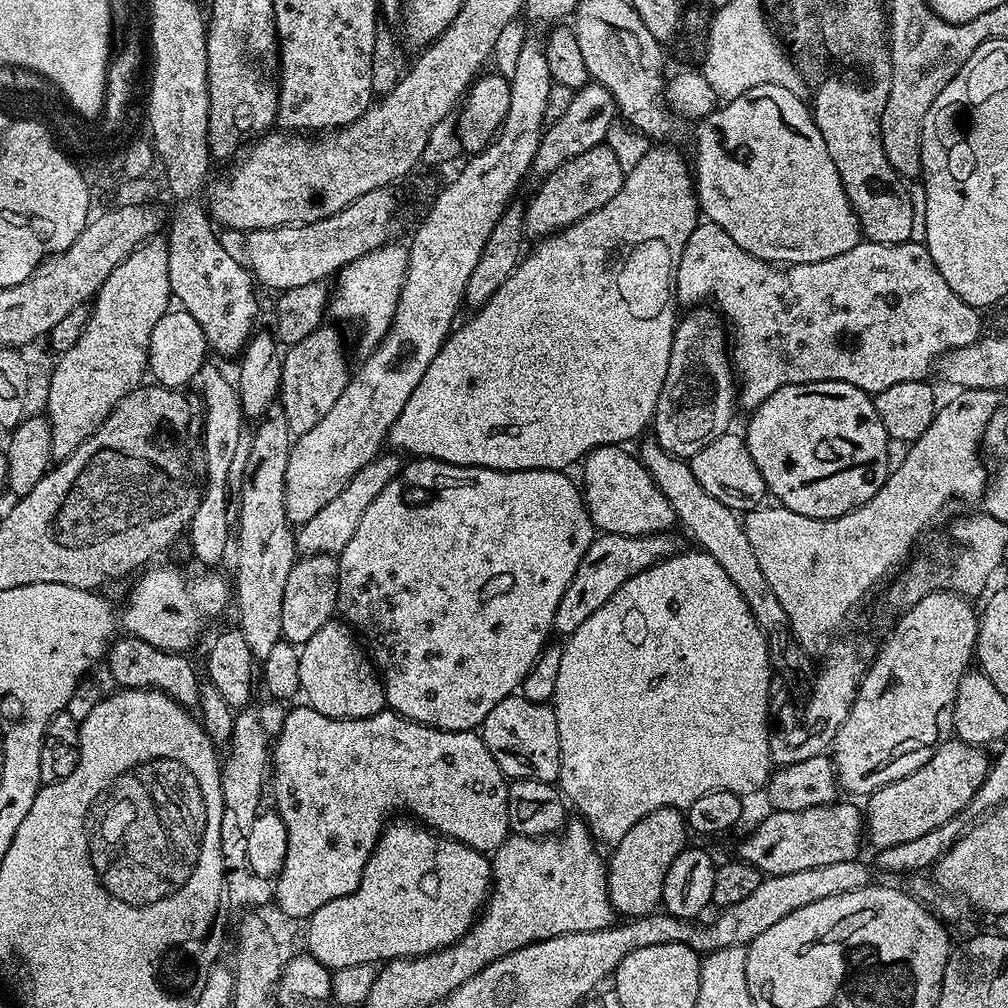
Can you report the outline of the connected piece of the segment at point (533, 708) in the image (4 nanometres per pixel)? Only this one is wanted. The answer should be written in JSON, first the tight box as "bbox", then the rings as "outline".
{"bbox":[482,694,560,784],"outline":[[[513,694],[502,698],[482,725],[484,744],[490,750],[494,762],[512,780],[541,780],[547,784],[560,779],[560,739],[556,709],[551,703],[530,702],[526,697]]]}

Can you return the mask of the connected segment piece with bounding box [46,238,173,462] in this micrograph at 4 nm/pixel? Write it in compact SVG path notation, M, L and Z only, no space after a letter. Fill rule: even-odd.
M153 238L139 244L114 270L110 270L110 278L102 282L102 286L90 304L88 321L74 346L59 353L56 369L48 380L48 425L50 426L50 450L53 461L65 460L114 410L116 403L132 391L141 387L148 369L148 347L150 334L154 326L169 311L168 300L173 299L168 278L168 242L164 238Z

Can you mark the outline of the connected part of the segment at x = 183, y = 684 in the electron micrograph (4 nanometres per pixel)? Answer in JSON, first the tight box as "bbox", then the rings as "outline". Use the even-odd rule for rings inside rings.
{"bbox":[106,634,201,710],"outline":[[[124,634],[109,644],[106,666],[110,674],[114,674],[120,688],[154,688],[157,692],[165,692],[183,708],[192,710],[199,705],[201,683],[188,658],[179,652],[167,652],[158,646],[150,646],[150,642],[142,642],[142,638],[137,636]]]}

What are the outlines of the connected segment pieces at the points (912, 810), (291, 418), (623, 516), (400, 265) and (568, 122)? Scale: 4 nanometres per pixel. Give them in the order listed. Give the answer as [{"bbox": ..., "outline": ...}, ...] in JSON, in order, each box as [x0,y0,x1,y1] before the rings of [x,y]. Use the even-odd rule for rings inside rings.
[{"bbox":[866,738,990,849],"outline":[[[949,738],[921,768],[871,793],[866,800],[866,836],[872,839],[873,849],[914,842],[914,838],[964,811],[988,773],[990,756],[984,752],[983,747]]]},{"bbox":[278,326,350,437],"outline":[[[321,326],[314,329],[302,342],[291,345],[283,353],[282,378],[278,395],[279,404],[286,414],[286,426],[290,426],[293,437],[306,434],[310,426],[318,426],[326,414],[330,414],[338,394],[348,385],[350,367],[344,357],[344,340],[336,328]]]},{"bbox":[582,444,677,536],"outline":[[[607,444],[601,448],[595,448],[589,452],[582,461],[584,468],[584,484],[582,480],[582,495],[584,505],[592,519],[593,529],[604,534],[618,534],[619,536],[649,536],[659,532],[667,532],[677,523],[674,510],[670,502],[662,494],[662,490],[656,488],[650,474],[640,463],[635,455],[628,453],[627,447],[618,444]]]},{"bbox":[330,242,408,350],"outline":[[[389,242],[381,248],[375,248],[362,258],[350,262],[340,269],[338,279],[340,285],[334,288],[330,300],[330,316],[336,320],[353,320],[360,324],[364,331],[365,349],[371,350],[379,344],[380,339],[388,332],[392,324],[394,310],[398,306],[398,298],[402,294],[402,286],[408,269],[408,250],[402,243]]]},{"bbox":[531,82,618,178],"outline":[[[589,82],[575,89],[570,98],[570,106],[566,106],[562,118],[551,121],[545,127],[538,150],[534,154],[531,175],[533,177],[536,175],[537,178],[546,177],[554,170],[558,170],[558,166],[578,158],[578,154],[586,154],[586,150],[597,148],[599,144],[605,143],[609,139],[608,131],[611,130],[615,120],[618,120],[616,103],[610,90],[606,90],[606,86]]]}]

